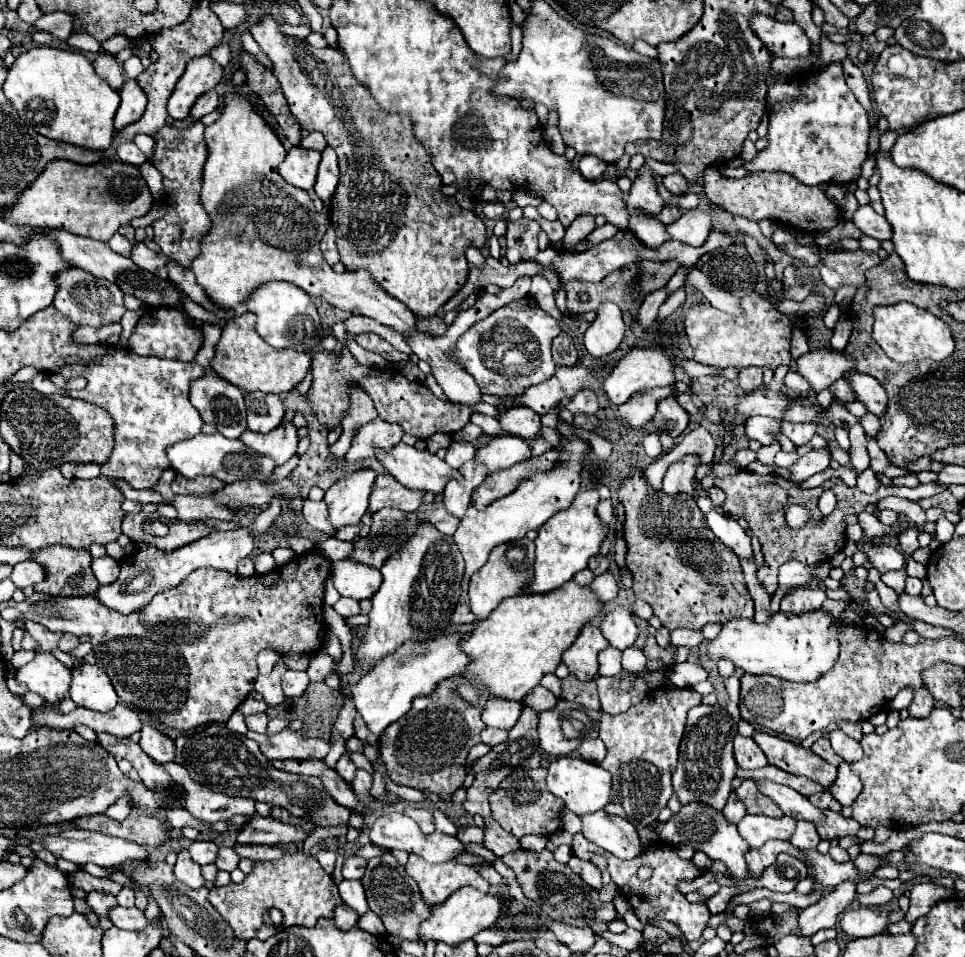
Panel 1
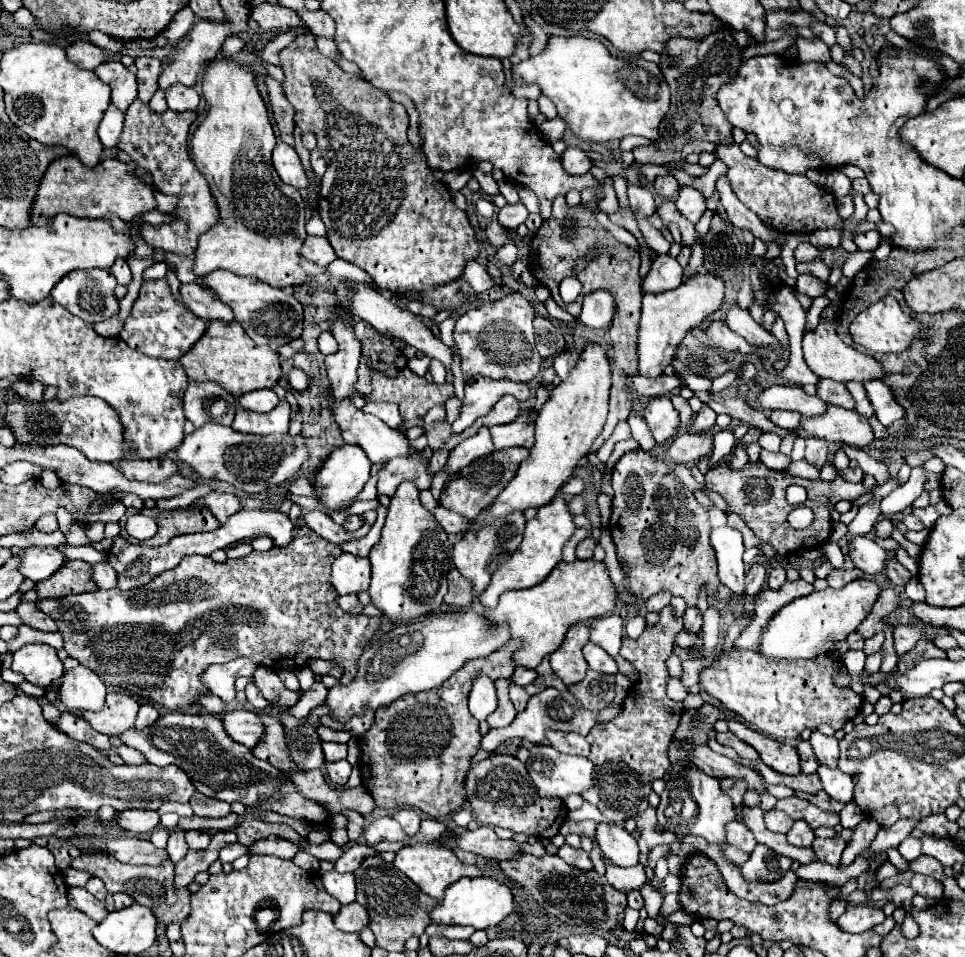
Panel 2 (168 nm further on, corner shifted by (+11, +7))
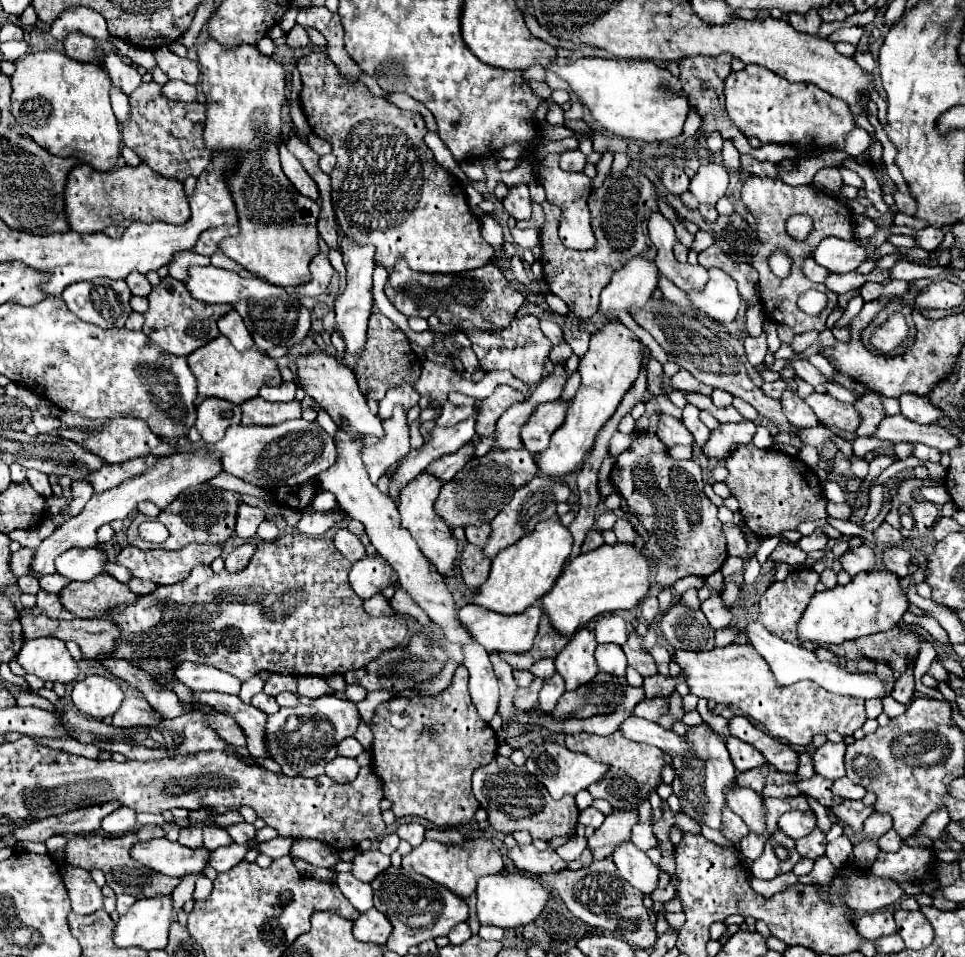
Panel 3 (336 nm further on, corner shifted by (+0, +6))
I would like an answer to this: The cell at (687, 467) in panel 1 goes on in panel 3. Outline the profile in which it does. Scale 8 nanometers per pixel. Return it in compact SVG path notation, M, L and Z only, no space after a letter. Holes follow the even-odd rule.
M741 421L741 423L721 423L717 429L711 431L711 437L703 449L707 457L725 459L731 453L733 443L751 443L753 435L757 431L757 425L753 421Z

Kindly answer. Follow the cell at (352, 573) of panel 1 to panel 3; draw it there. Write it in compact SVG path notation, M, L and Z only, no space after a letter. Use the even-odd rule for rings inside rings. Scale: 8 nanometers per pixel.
M375 555L375 557L363 557L361 561L353 563L349 581L353 591L361 599L367 599L381 593L387 585L393 585L397 581L397 575L389 567L389 563L385 563L379 555Z

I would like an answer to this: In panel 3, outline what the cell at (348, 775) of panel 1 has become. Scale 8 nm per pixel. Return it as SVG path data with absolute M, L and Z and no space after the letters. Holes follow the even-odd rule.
M349 737L349 739L345 739L345 741L339 743L339 755L343 755L343 757L357 757L363 751L365 751L363 745L355 737Z

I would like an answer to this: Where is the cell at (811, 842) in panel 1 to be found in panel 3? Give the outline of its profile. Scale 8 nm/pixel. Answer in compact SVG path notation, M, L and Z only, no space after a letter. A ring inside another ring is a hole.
M815 829L807 837L801 837L797 841L797 853L801 857L809 857L809 859L817 859L817 857L825 855L825 835L819 829Z

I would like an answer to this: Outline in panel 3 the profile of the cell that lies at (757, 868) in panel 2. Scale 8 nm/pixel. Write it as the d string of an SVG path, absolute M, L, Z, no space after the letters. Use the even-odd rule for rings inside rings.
M777 829L765 843L765 851L761 853L761 857L753 861L751 873L759 879L773 879L779 873L791 871L799 859L801 857L795 851L795 841L789 835L781 833L781 829Z

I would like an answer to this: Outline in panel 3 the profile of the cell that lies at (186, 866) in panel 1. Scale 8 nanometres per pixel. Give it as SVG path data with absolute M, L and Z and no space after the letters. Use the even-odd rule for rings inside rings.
M183 827L179 833L179 843L191 849L197 849L203 845L203 837L201 837L201 827Z

